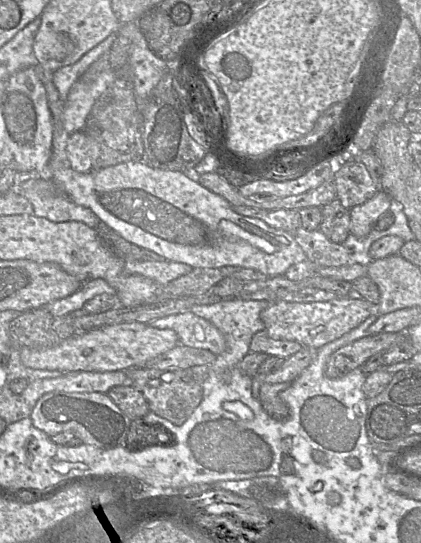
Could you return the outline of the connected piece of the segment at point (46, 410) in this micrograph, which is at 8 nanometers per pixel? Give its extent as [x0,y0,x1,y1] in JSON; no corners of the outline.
[30,391,132,449]

